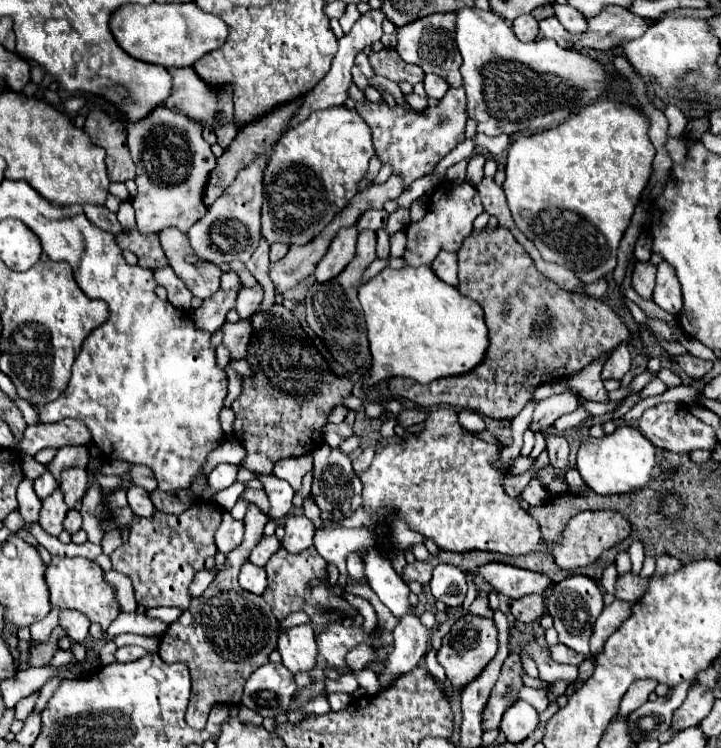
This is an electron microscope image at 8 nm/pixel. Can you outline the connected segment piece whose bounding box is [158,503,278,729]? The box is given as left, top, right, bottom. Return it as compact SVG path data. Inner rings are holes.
M250 503L244 517L244 541L226 555L226 563L210 587L200 597L192 599L192 609L186 609L160 637L158 655L166 663L186 663L190 669L192 697L186 713L186 723L190 727L202 729L214 705L238 705L246 677L268 663L268 655L276 649L278 619L260 595L246 593L238 585L238 569L248 561L254 545L264 537L266 523L268 515L258 505Z

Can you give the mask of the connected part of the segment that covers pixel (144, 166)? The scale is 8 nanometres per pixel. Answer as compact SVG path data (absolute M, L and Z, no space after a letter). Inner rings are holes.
M160 105L150 117L146 117L146 121L130 125L128 147L136 163L134 181L138 185L138 197L132 199L132 207L136 211L138 231L146 235L156 233L164 227L178 227L182 233L186 233L190 225L194 225L206 213L206 207L202 205L202 185L206 185L206 173L216 165L216 157L210 151L210 145L202 139L202 125Z

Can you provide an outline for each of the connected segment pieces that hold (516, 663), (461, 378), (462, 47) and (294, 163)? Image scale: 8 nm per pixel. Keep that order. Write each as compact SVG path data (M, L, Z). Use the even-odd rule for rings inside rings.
M510 653L502 665L500 677L498 677L498 681L490 693L490 699L482 711L482 729L484 731L498 729L504 711L508 709L508 705L512 705L518 699L518 689L522 687L520 675L522 675L520 657L516 653Z
M496 227L496 229L484 229L474 231L466 241L462 243L462 249L458 251L460 261L460 273L458 273L458 291L464 297L474 299L484 309L484 319L488 325L488 337L490 345L486 349L486 357L480 365L476 365L472 371L450 377L452 383L448 383L448 377L436 379L428 385L420 385L414 379L390 379L390 391L396 397L410 399L422 407L432 405L454 405L464 407L494 419L514 419L522 407L532 399L532 389L536 385L560 381L574 371L584 369L588 363L598 359L604 351L610 351L618 347L622 341L630 339L628 327L622 323L622 319L600 299L588 297L584 293L564 291L534 267L530 255L520 247L520 243L514 239L514 235L508 229Z
M462 7L456 11L456 45L464 59L460 73L468 95L468 115L478 123L478 131L490 137L558 125L610 87L596 85L606 81L608 73L590 57L560 49L550 39L524 43L490 9Z
M328 107L310 113L308 119L286 131L274 147L274 153L264 169L264 203L262 203L262 235L268 243L280 241L286 245L306 245L312 241L334 215L348 205L356 195L356 185L368 171L368 161L374 155L370 127L348 107Z

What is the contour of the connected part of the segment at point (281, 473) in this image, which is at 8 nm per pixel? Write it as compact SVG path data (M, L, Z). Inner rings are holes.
M307 453L302 457L282 459L274 467L274 475L280 479L286 479L295 491L298 491L302 485L304 473L312 469L312 454Z

